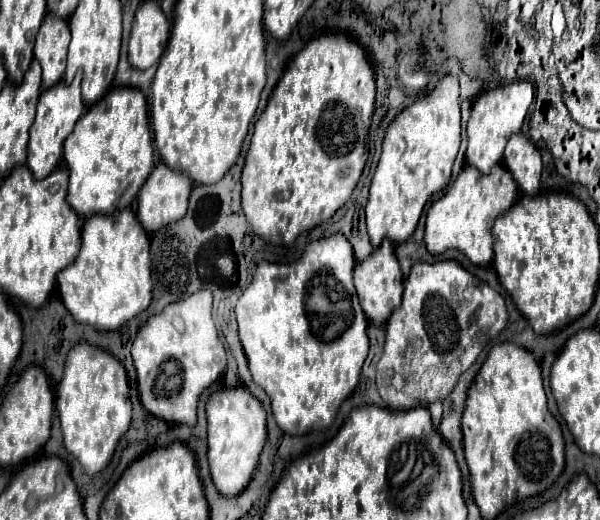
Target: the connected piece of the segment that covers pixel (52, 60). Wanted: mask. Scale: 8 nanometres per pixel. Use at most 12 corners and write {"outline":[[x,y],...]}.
{"outline":[[45,16],[35,42],[43,88],[61,82],[67,20]]}

